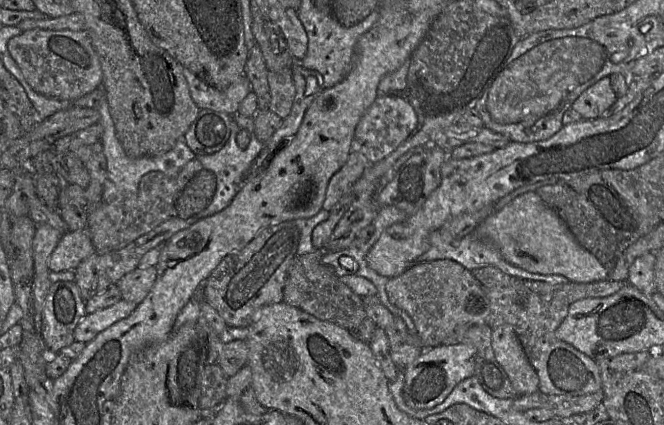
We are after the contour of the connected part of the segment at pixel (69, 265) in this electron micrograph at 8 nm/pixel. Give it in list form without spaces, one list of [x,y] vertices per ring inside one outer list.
[[[87,230],[62,235],[49,259],[50,272],[75,271],[78,265],[95,252]]]

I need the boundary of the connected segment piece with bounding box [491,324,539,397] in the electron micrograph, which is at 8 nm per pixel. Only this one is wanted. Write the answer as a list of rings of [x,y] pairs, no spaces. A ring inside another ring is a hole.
[[[502,324],[493,328],[491,344],[496,361],[506,372],[519,397],[539,391],[538,375],[511,325]]]

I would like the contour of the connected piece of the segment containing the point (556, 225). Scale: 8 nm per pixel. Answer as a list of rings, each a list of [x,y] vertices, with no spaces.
[[[536,192],[516,197],[472,232],[497,247],[507,262],[530,273],[561,275],[575,283],[606,280],[607,270],[577,242],[566,223]]]

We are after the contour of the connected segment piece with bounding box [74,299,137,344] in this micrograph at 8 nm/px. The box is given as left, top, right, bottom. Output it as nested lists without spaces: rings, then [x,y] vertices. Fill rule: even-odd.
[[[121,299],[110,307],[87,314],[80,320],[74,330],[75,341],[89,343],[100,332],[127,318],[135,310],[136,306],[135,303]]]

